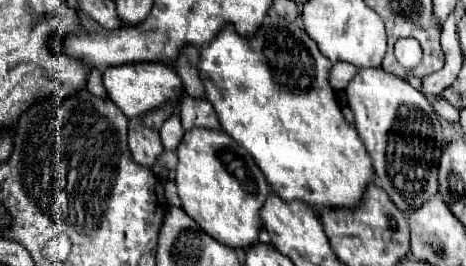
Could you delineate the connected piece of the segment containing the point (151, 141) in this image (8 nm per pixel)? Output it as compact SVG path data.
M136 125L134 129L130 129L128 135L128 145L132 151L132 157L138 165L142 167L152 167L158 159L158 155L164 151L162 141L160 141L160 133L142 125Z

